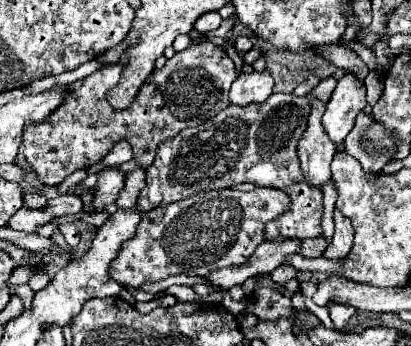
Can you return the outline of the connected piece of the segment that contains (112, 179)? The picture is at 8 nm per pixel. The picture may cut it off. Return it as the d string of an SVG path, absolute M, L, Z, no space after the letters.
M104 167L98 171L98 183L93 194L93 206L96 212L103 212L104 205L116 203L118 195L124 189L126 173L118 167Z

